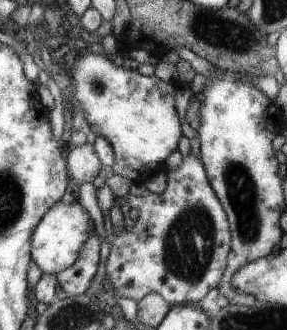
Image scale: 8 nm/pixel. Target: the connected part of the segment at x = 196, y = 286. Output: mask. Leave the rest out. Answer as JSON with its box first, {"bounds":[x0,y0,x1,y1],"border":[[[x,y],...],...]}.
{"bounds":[105,153,231,305],"border":[[[188,153],[182,163],[171,171],[165,170],[165,189],[159,195],[148,194],[142,197],[126,194],[115,197],[113,204],[120,208],[126,202],[128,207],[138,211],[138,218],[130,231],[116,233],[110,245],[105,273],[113,288],[112,295],[138,302],[148,293],[158,293],[169,305],[172,303],[199,303],[208,289],[219,285],[222,271],[226,271],[227,256],[231,247],[231,235],[226,231],[226,211],[220,206],[215,191],[211,189],[210,179],[202,159]]]}

